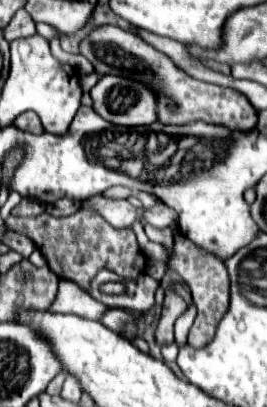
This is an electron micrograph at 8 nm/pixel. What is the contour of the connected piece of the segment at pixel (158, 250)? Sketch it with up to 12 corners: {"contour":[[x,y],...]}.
{"contour":[[139,217],[133,223],[140,248],[148,257],[167,263],[163,245],[147,238]]}

